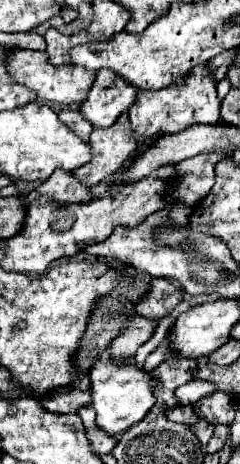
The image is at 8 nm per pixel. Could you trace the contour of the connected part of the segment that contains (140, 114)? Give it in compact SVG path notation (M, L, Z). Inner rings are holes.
M208 64L196 66L180 86L138 92L138 98L130 108L130 122L138 142L144 142L144 138L148 138L150 134L176 134L194 124L216 124L218 116L220 100L216 94L216 80L212 78Z

